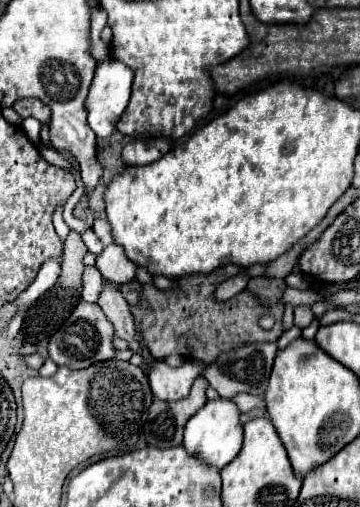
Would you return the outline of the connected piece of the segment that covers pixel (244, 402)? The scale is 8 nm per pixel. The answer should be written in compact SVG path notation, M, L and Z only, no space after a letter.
M238 394L238 396L234 396L232 400L236 402L236 406L238 406L242 412L250 412L252 408L262 408L264 414L268 414L268 412L266 412L266 402L264 402L264 398L250 396L250 394Z

